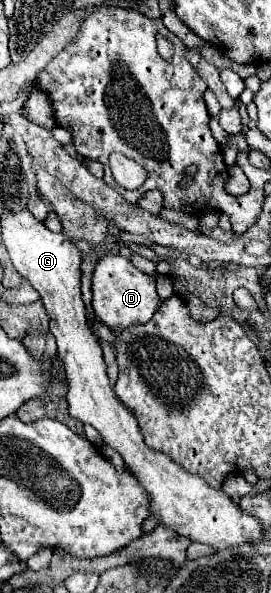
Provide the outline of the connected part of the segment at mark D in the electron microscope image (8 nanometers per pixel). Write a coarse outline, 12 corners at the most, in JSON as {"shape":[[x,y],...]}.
{"shape":[[131,259],[95,265],[95,315],[115,331],[161,307],[155,279]]}

